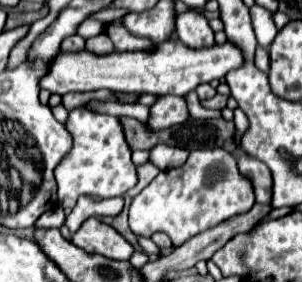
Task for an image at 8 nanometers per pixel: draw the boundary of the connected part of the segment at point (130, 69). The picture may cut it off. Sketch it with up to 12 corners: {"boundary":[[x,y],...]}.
{"boundary":[[233,42],[61,52],[39,86],[185,96],[241,68]]}

